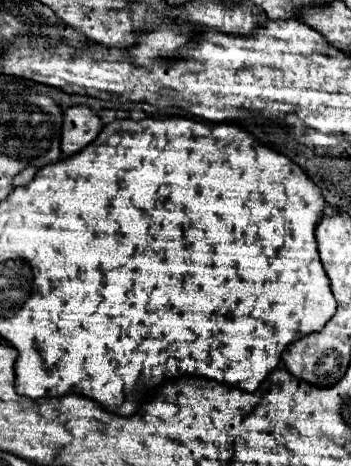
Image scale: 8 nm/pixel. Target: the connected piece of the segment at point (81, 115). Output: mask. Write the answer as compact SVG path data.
M70 106L64 110L62 122L62 154L72 156L94 142L102 130L102 120L84 106Z

